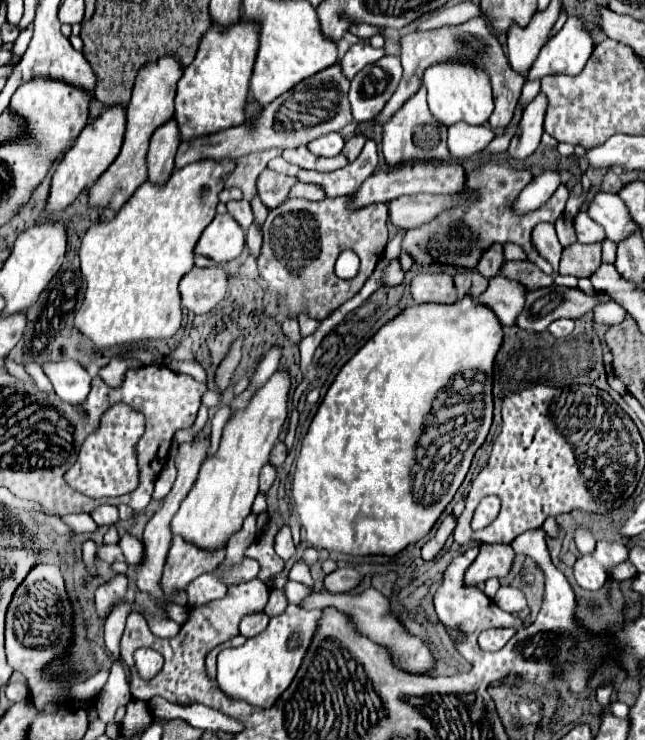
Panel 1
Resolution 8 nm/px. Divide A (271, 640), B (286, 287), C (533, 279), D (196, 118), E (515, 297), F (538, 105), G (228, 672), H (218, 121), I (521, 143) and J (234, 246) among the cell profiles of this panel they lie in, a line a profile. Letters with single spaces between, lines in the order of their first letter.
A G
B
C
D H
E
F I
J

